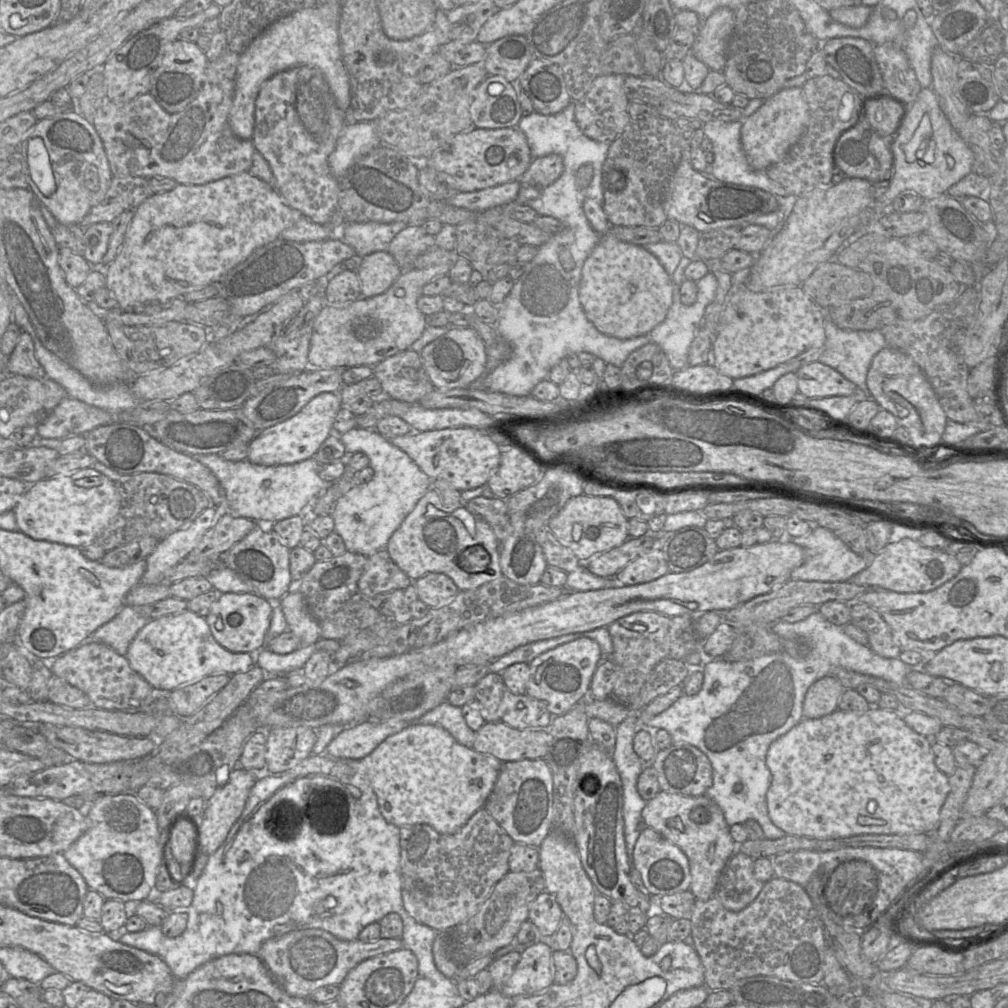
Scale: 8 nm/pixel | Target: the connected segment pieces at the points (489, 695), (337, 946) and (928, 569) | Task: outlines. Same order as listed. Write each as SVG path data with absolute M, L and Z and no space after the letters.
M488 673L475 685L475 700L480 704L485 722L499 722L499 705L507 689L501 674Z
M311 928L268 939L262 944L256 956L288 995L309 998L322 986L341 984L348 972L362 961L402 948L403 942L398 938L380 938L368 943L358 939L344 941L325 930Z
M903 538L898 542L888 543L864 570L847 581L899 593L928 592L953 579L962 567L963 565L945 550L927 548L919 541Z

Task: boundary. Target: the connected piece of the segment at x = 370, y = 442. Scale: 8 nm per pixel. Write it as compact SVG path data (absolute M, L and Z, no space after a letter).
M354 428L339 438L347 454L362 452L369 458L374 475L371 481L353 487L336 502L331 512L334 531L343 539L347 551L369 557L386 549L393 533L432 488L432 480L404 451L375 429Z

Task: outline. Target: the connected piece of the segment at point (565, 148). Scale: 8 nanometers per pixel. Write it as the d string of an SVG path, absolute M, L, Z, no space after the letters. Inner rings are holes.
M571 102L562 111L552 115L543 115L533 112L523 116L518 128L525 135L530 147L532 158L542 157L548 154L558 154L563 159L564 171L560 177L551 185L540 191L538 198L527 202L527 206L537 212L539 216L552 217L559 220L564 228L556 234L551 235L549 240L538 247L536 256L524 266L522 276L515 281L515 284L499 305L499 320L496 329L512 348L511 357L495 368L490 374L484 375L478 382L478 387L482 389L499 392L512 396L529 396L534 387L542 380L548 379L551 368L560 360L570 354L588 352L604 360L607 364L613 364L619 368L623 365L627 357L635 350L648 344L657 344L667 356L674 371L682 370L688 365L688 351L690 345L703 326L703 317L706 307L714 300L718 288L718 282L713 273L707 273L703 278L696 282L698 292L694 304L685 306L680 300L679 287L685 279L684 272L692 260L684 257L676 243L658 242L642 245L645 250L654 255L666 273L671 276L673 283L673 301L665 319L645 335L631 339L618 339L601 333L587 319L579 301L578 290L581 280L581 271L585 260L597 245L600 236L589 224L584 210L583 203L590 198L602 205L603 193L601 186L601 171L606 160L609 144L592 140L585 136L578 127L575 120L575 102ZM566 258L572 258L575 263L573 270L566 270L562 265Z

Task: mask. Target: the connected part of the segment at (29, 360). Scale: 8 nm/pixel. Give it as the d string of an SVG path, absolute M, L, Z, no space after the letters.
M22 331L14 351L8 356L7 373L36 379L47 377L35 356L34 342L27 332Z

